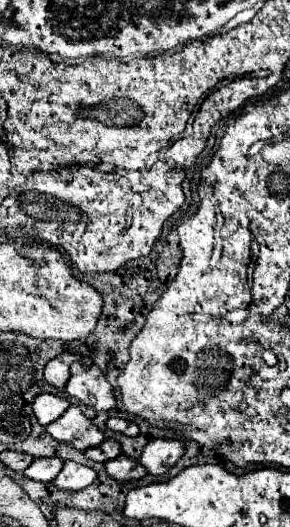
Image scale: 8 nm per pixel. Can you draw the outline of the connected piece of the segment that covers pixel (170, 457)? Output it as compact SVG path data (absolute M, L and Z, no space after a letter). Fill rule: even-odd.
M151 439L139 461L151 475L163 475L169 467L173 467L185 453L185 443L179 439Z

